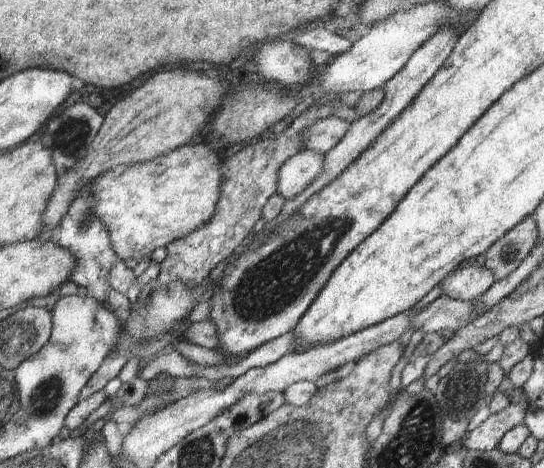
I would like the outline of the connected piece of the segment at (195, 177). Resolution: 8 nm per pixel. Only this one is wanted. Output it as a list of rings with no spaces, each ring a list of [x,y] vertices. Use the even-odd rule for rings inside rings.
[[[188,143],[150,161],[105,171],[86,187],[82,196],[106,227],[110,245],[120,260],[140,262],[150,258],[156,249],[188,237],[210,221],[220,197],[222,162],[222,151],[214,151],[205,143]]]

